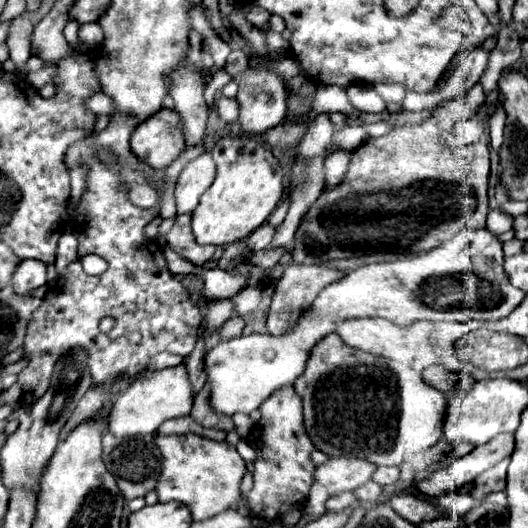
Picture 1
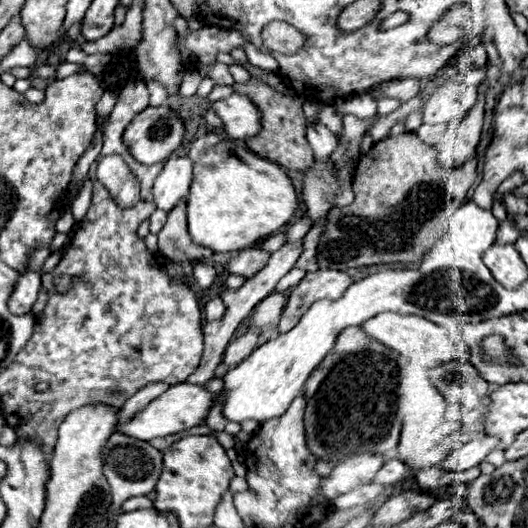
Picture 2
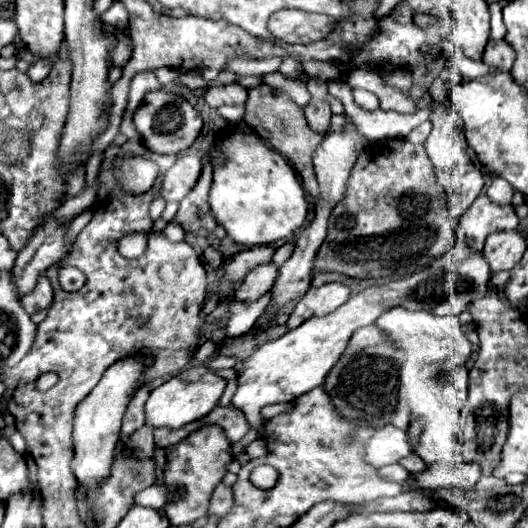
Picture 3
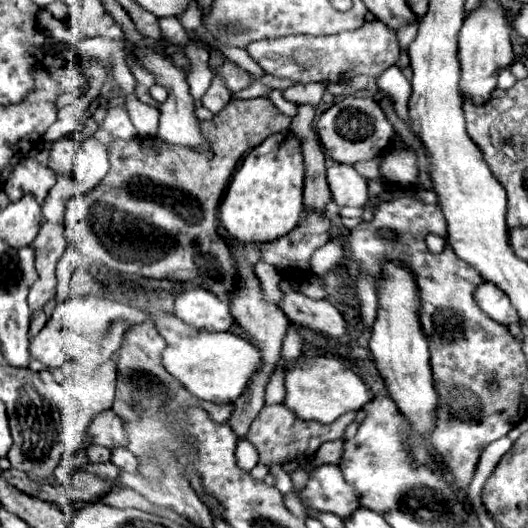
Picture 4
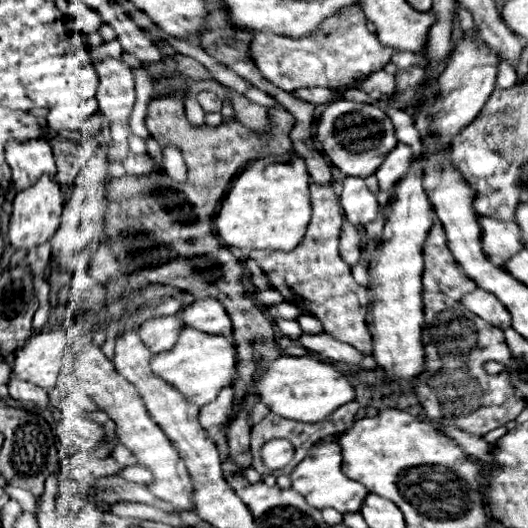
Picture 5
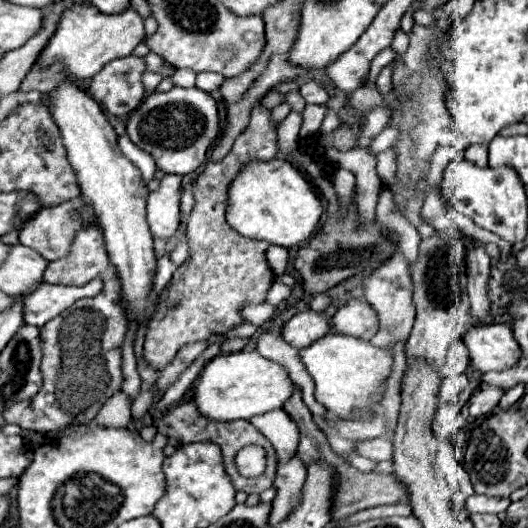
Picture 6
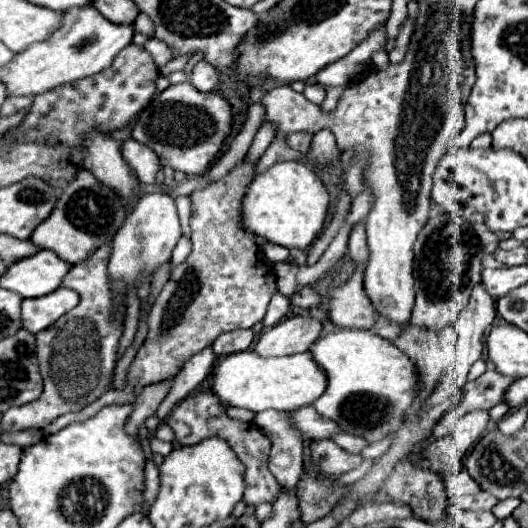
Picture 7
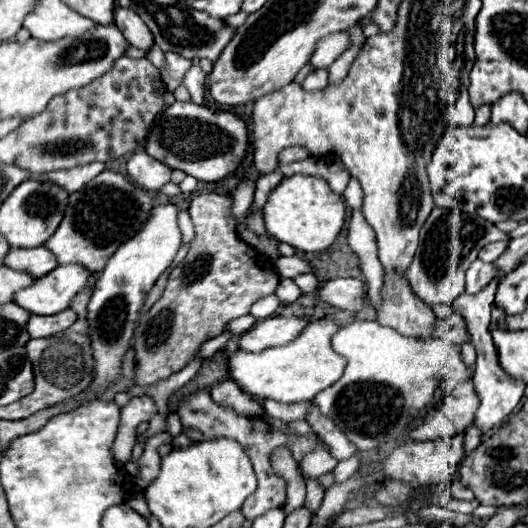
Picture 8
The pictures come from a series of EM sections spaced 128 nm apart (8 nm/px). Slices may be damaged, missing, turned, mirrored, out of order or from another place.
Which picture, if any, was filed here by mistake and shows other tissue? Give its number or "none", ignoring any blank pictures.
none

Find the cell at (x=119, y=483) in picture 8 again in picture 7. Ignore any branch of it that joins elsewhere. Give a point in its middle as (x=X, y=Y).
(x=75, y=487)

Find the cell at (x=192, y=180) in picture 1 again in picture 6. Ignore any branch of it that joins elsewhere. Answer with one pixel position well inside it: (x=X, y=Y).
(x=164, y=206)

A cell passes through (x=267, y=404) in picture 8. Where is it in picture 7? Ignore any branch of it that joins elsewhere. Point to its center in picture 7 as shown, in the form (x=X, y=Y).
(x=307, y=421)

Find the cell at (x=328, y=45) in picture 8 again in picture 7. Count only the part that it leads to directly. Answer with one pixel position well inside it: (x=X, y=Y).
(x=347, y=71)

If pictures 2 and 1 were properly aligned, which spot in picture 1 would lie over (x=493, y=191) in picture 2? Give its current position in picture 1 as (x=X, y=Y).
(x=515, y=201)

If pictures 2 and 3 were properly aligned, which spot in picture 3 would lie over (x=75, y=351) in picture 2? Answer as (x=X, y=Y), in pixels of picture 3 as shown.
(x=82, y=342)

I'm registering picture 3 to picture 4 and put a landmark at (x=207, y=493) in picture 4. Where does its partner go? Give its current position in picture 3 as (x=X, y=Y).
(x=310, y=488)

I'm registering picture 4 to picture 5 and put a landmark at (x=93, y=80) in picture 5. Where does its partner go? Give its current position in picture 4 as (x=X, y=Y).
(x=89, y=80)

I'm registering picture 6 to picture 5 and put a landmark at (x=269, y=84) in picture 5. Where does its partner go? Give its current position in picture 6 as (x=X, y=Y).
(x=259, y=76)

